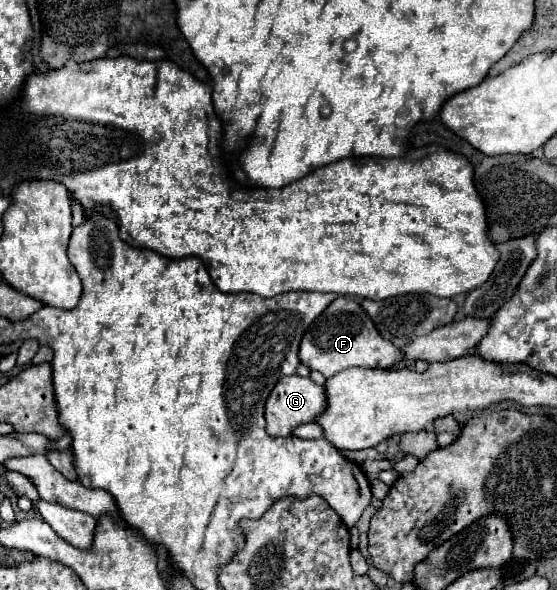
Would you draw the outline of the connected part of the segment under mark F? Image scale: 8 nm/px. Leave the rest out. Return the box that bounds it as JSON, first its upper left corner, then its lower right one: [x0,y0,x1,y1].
[300,297,400,379]

